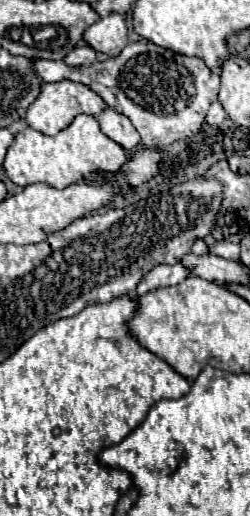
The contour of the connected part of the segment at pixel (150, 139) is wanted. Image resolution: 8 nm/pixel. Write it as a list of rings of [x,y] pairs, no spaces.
[[[150,41],[130,43],[118,57],[88,67],[70,67],[64,61],[48,59],[32,59],[32,65],[44,83],[68,79],[90,87],[108,107],[132,121],[142,143],[148,147],[170,145],[172,141],[198,133],[220,89],[220,77],[214,75],[202,59],[172,53]]]

